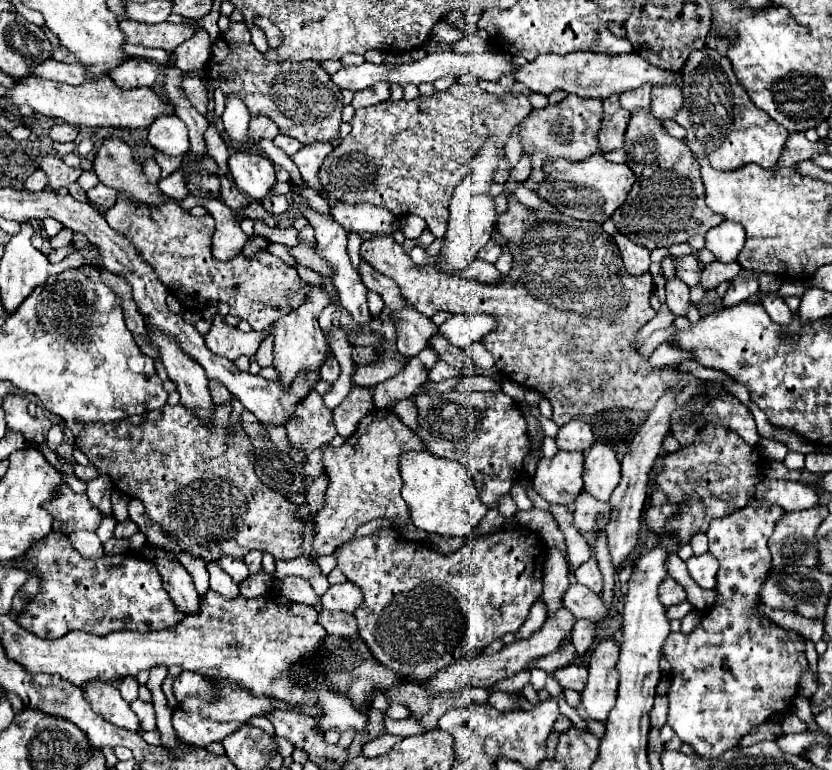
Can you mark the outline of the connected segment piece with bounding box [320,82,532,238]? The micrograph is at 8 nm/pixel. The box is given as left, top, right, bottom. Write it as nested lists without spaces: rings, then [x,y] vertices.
[[[452,84],[446,92],[416,100],[398,100],[360,108],[350,120],[352,132],[326,156],[320,166],[320,188],[344,204],[368,202],[388,208],[394,216],[416,214],[426,218],[430,232],[444,238],[448,204],[456,184],[468,176],[468,164],[488,136],[506,144],[514,126],[532,112],[528,96],[510,102],[478,88],[478,84]]]

